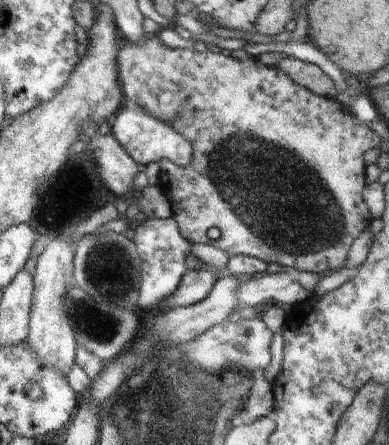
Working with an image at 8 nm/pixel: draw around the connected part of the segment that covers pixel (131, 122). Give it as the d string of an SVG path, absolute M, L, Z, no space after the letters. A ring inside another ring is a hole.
M127 102L110 120L112 136L138 164L148 165L150 162L162 159L171 160L174 164L187 167L193 161L193 146L182 135L179 135L169 124L156 120L138 106L128 105Z

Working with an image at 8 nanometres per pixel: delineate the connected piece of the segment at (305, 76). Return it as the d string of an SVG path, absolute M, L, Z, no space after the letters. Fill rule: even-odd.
M283 56L283 60L276 67L284 70L294 82L314 94L340 100L337 84L318 65L305 63L291 56L286 58Z

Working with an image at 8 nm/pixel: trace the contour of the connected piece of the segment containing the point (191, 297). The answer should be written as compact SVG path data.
M209 268L187 270L181 278L179 287L173 292L172 300L168 300L174 306L192 306L204 300L213 289L217 279Z

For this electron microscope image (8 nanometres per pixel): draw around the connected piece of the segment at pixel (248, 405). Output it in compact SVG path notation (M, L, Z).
M264 370L252 374L252 384L243 409L233 419L232 425L251 425L255 420L268 417L274 411L273 385L264 379Z

